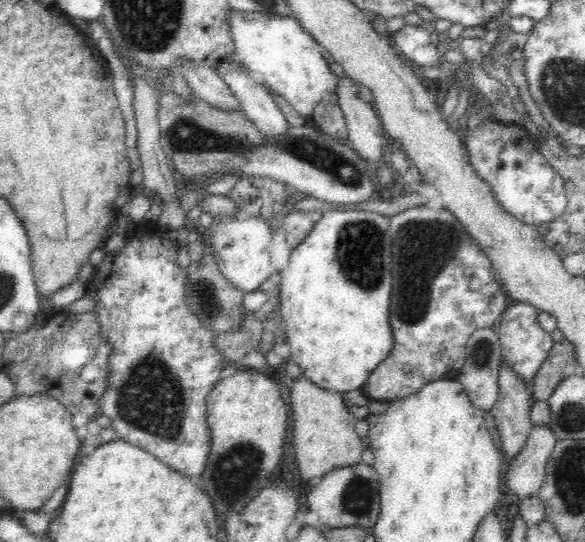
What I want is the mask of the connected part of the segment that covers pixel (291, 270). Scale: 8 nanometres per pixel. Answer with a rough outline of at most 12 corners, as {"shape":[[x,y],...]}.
{"shape":[[326,211],[279,272],[290,361],[362,389],[392,349],[391,220]]}

